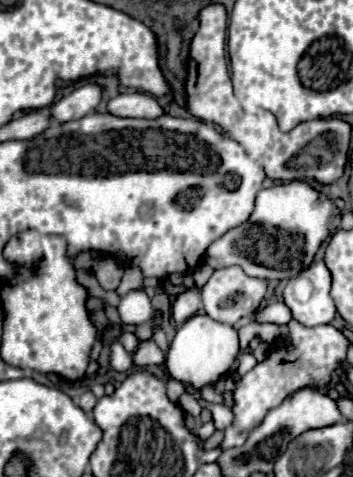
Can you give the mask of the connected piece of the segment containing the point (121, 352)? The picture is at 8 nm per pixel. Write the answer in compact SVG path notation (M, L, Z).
M118 340L110 342L110 366L116 370L128 370L132 366L130 354L124 350L124 346Z

